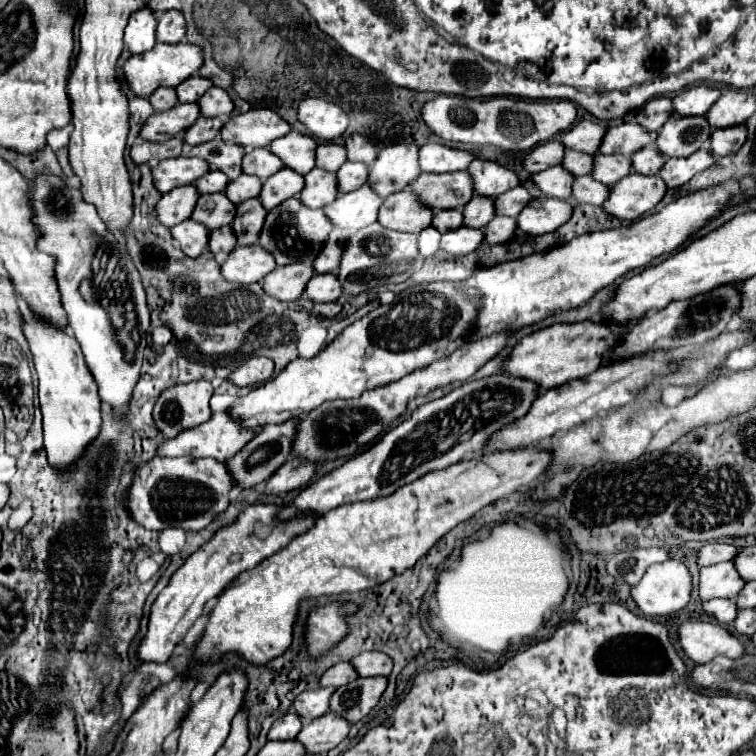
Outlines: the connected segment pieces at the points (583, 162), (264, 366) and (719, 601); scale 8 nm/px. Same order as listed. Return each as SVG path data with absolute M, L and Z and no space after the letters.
M566 150L566 158L562 160L562 166L570 170L574 176L588 176L590 170L594 170L594 156L578 154L576 150Z
M260 356L260 358L250 358L246 364L236 368L230 374L230 380L236 386L256 386L270 380L272 374L274 374L274 362L270 358Z
M714 598L704 602L704 612L712 618L716 618L720 624L730 624L738 616L738 606L734 600L724 600L724 598Z

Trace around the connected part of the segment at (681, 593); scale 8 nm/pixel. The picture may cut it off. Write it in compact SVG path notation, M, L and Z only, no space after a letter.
M668 558L666 562L654 564L646 570L644 578L632 588L632 598L644 612L644 616L666 616L672 614L680 608L684 608L690 602L690 592L692 592L692 574L686 568L682 560Z

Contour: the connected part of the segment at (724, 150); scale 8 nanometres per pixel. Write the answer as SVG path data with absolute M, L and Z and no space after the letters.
M728 126L726 130L714 130L712 132L712 154L718 156L728 156L728 154L736 154L738 148L742 148L742 144L748 138L748 130L746 126Z

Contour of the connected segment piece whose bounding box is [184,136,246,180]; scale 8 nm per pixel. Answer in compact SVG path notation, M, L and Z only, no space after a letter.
M220 136L210 140L210 142L204 142L204 144L198 144L198 146L188 146L184 150L184 156L198 156L198 158L204 158L210 168L216 168L216 170L222 170L230 180L238 178L242 174L242 158L244 158L244 148L238 146L238 144L228 144L228 142L222 142Z

